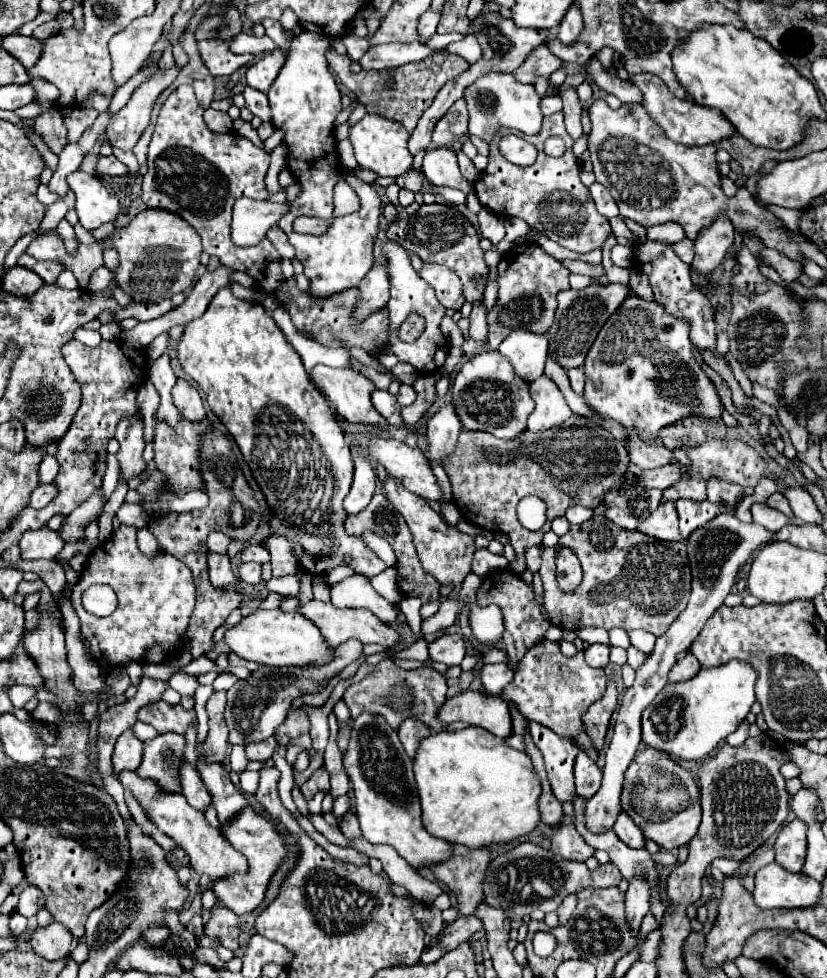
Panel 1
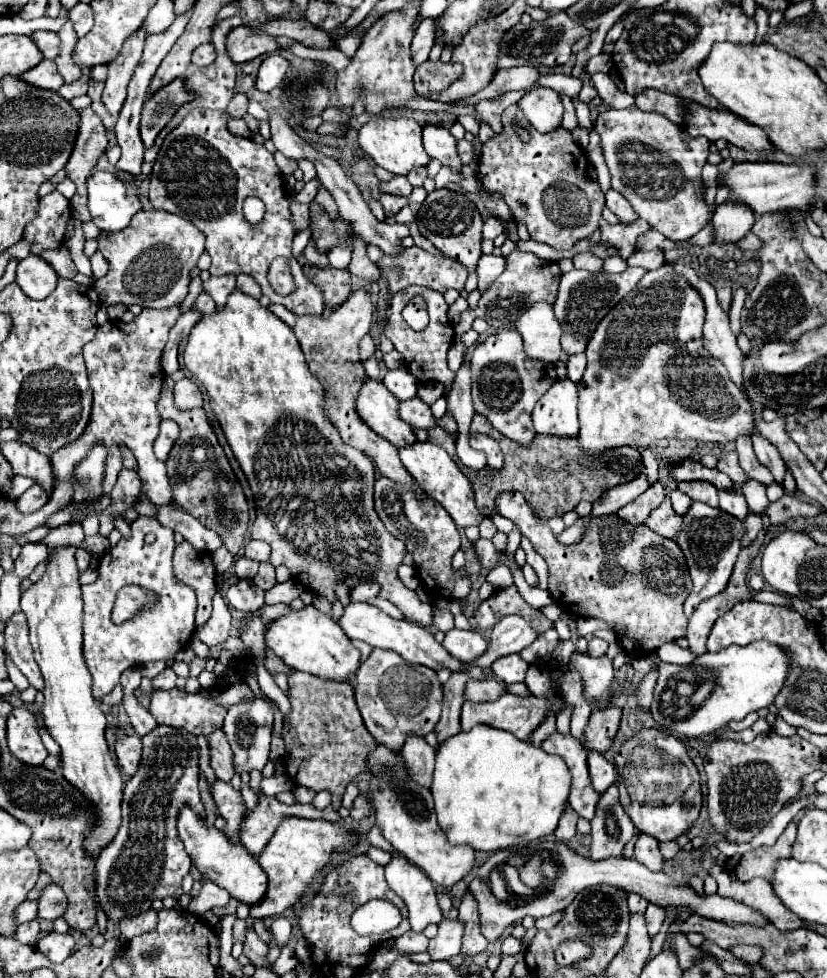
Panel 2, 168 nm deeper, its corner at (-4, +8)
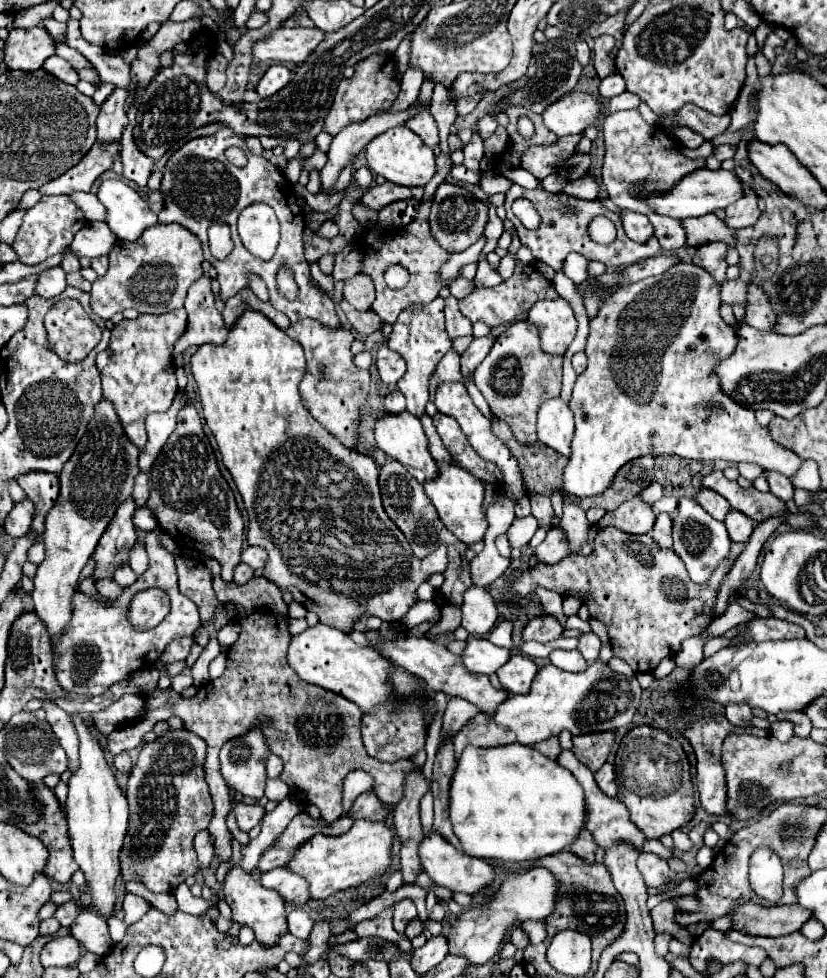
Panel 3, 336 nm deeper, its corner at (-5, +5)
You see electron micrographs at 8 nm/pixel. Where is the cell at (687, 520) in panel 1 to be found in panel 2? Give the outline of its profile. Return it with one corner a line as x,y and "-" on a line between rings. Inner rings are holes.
677,489
671,491
669,497
671,497
671,501
673,501
673,509
675,509
679,515
685,515
685,513
687,513
687,507
691,507
691,503
693,503
691,497
687,497
685,493
681,493
681,491
677,491

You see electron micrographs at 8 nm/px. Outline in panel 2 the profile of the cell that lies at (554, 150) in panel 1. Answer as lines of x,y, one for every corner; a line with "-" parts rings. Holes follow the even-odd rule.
533,87
529,89
517,105
523,115
539,133
549,133
561,125
563,119
563,103
559,95
549,87

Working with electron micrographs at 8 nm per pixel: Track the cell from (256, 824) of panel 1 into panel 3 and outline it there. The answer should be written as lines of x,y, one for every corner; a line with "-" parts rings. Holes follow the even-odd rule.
356,820
344,836
316,834
296,850
296,858
286,868
308,880
314,900
324,900
336,892
382,878
392,868
392,840
394,832
386,822

